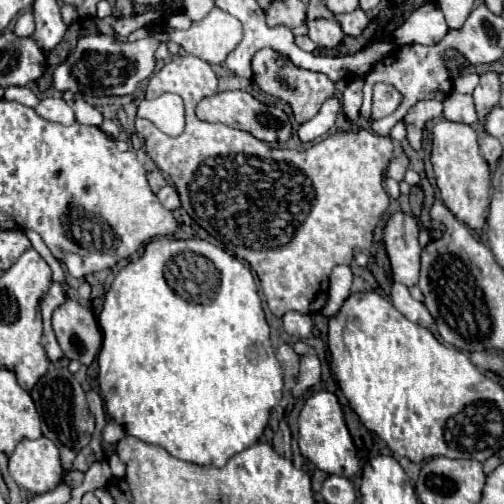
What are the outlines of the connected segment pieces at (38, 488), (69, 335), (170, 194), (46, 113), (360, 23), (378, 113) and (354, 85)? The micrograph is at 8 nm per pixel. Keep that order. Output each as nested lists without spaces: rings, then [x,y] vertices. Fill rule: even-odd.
[[[46,436],[38,438],[38,440],[20,440],[16,450],[10,454],[10,476],[14,478],[14,482],[28,490],[30,494],[44,494],[50,492],[52,488],[56,488],[62,482],[62,464],[60,464],[60,452],[56,448],[56,444],[52,440],[48,440]]]
[[[68,298],[52,314],[52,328],[68,360],[78,360],[84,366],[94,362],[100,352],[102,332],[90,308]]]
[[[164,186],[158,194],[158,200],[168,208],[168,210],[176,210],[180,206],[180,198],[178,198],[178,192],[174,190],[174,186]]]
[[[44,98],[38,106],[36,112],[52,122],[60,124],[72,124],[74,122],[74,110],[64,98]]]
[[[356,8],[348,14],[340,14],[336,20],[342,26],[342,32],[348,36],[360,36],[362,30],[368,26],[368,16],[360,8]]]
[[[378,82],[372,102],[372,118],[384,118],[392,114],[400,106],[400,102],[402,102],[402,94],[392,84]]]
[[[356,78],[348,84],[348,88],[342,94],[342,110],[344,110],[348,120],[358,118],[358,112],[360,112],[360,106],[362,106],[362,86],[364,86],[364,80]]]

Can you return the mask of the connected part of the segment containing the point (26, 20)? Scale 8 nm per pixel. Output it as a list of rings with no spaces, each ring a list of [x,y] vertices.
[[[32,12],[22,14],[22,16],[18,18],[16,26],[14,26],[14,32],[16,32],[18,36],[32,36],[34,30],[36,30],[36,26],[34,26],[34,14],[32,14]]]

